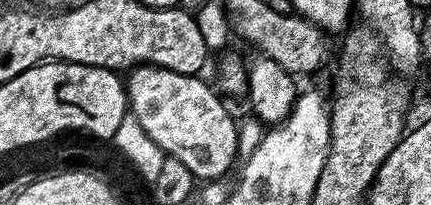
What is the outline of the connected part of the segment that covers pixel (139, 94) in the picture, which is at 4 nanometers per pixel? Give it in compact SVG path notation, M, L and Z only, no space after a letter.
M143 64L135 66L125 75L124 85L128 95L128 110L129 113L138 121L140 128L144 128L144 132L148 132L148 136L156 145L161 148L163 155L175 158L176 160L184 160L184 164L188 167L188 172L194 174L195 179L198 180L222 180L227 176L226 173L234 166L234 158L239 157L238 152L238 122L236 118L226 111L226 106L221 102L223 99L220 97L219 91L215 89L213 85L210 86L206 82L201 82L201 77L192 74L181 74L180 72L172 72L168 68L160 68L159 66L151 66L149 64Z

